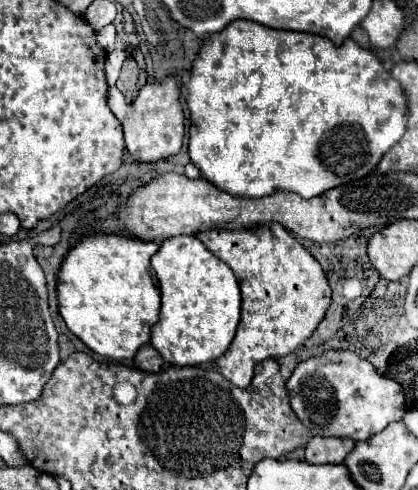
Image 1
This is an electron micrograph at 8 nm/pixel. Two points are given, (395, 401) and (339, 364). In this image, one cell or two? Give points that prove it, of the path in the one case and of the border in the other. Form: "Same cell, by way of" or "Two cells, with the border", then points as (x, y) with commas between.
Same cell, by way of (367, 379)

